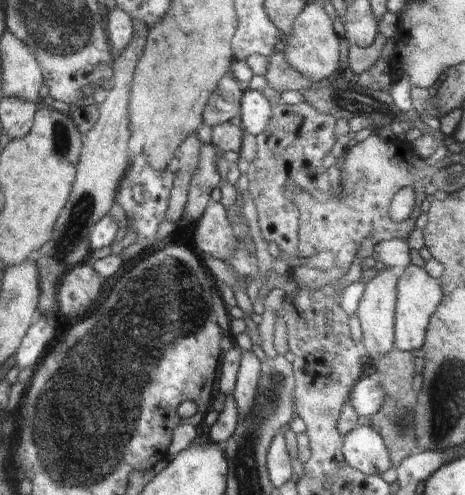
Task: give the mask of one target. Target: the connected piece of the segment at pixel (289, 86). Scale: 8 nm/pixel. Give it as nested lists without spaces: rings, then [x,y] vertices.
[[[282,52],[269,56],[269,63],[266,74],[267,86],[283,92],[285,90],[298,90],[300,92],[306,90],[310,86],[314,86],[312,82],[303,76],[303,73],[296,70],[290,64]]]

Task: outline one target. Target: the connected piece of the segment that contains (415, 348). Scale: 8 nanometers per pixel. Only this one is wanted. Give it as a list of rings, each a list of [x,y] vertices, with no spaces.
[[[408,264],[404,269],[399,270],[398,278],[394,349],[398,348],[402,352],[420,352],[420,348],[424,348],[426,342],[431,316],[435,314],[438,304],[443,300],[443,290],[440,290],[439,279],[432,276],[432,272],[428,272],[428,268],[425,267]]]

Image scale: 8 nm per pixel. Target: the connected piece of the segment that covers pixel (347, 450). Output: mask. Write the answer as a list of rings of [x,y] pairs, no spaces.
[[[359,425],[343,436],[343,456],[353,469],[365,475],[380,475],[391,467],[390,450],[384,445],[384,440],[370,426]]]

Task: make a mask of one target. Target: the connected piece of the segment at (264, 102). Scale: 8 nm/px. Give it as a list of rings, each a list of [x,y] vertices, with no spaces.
[[[248,89],[241,96],[241,126],[246,133],[256,136],[266,125],[272,106],[263,91]]]

